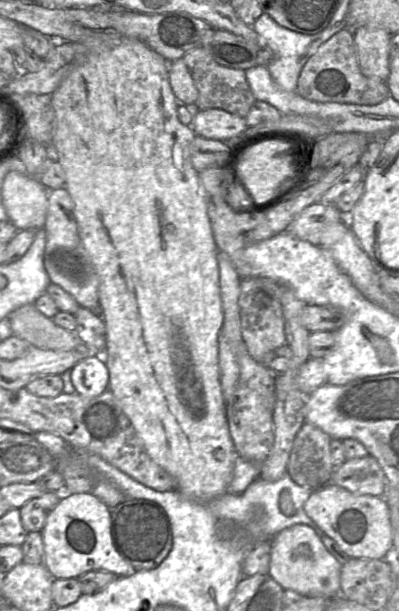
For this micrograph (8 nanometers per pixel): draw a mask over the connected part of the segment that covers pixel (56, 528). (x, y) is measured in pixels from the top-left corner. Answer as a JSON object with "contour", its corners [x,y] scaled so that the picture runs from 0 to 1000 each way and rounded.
{"contour":[[[233,807],[153,815],[118,845],[103,867],[110,926],[138,948],[198,946],[226,935],[276,935],[293,944],[326,943],[338,931],[291,899],[278,876],[276,831]]]}

